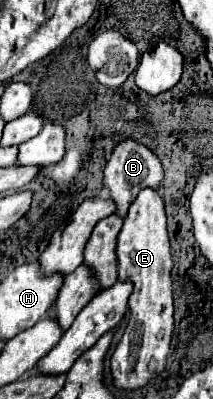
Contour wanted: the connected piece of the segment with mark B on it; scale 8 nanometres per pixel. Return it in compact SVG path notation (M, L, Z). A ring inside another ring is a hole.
M126 140L126 142L120 142L114 148L112 158L106 164L106 168L104 168L104 180L102 180L102 184L104 184L104 188L110 190L110 198L116 204L116 214L120 218L124 218L128 214L130 204L138 196L138 192L144 190L144 188L160 190L162 180L164 180L164 168L160 164L158 156L154 152L150 152L144 144L138 144L134 140Z

